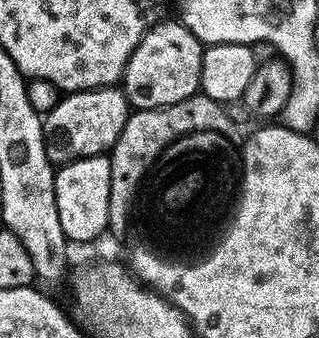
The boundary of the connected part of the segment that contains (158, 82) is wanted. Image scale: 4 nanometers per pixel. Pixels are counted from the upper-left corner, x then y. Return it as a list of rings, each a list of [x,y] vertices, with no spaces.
[[[161,22],[149,28],[130,54],[124,71],[122,91],[133,109],[161,108],[200,92],[200,67],[205,45],[188,27],[179,22]]]

